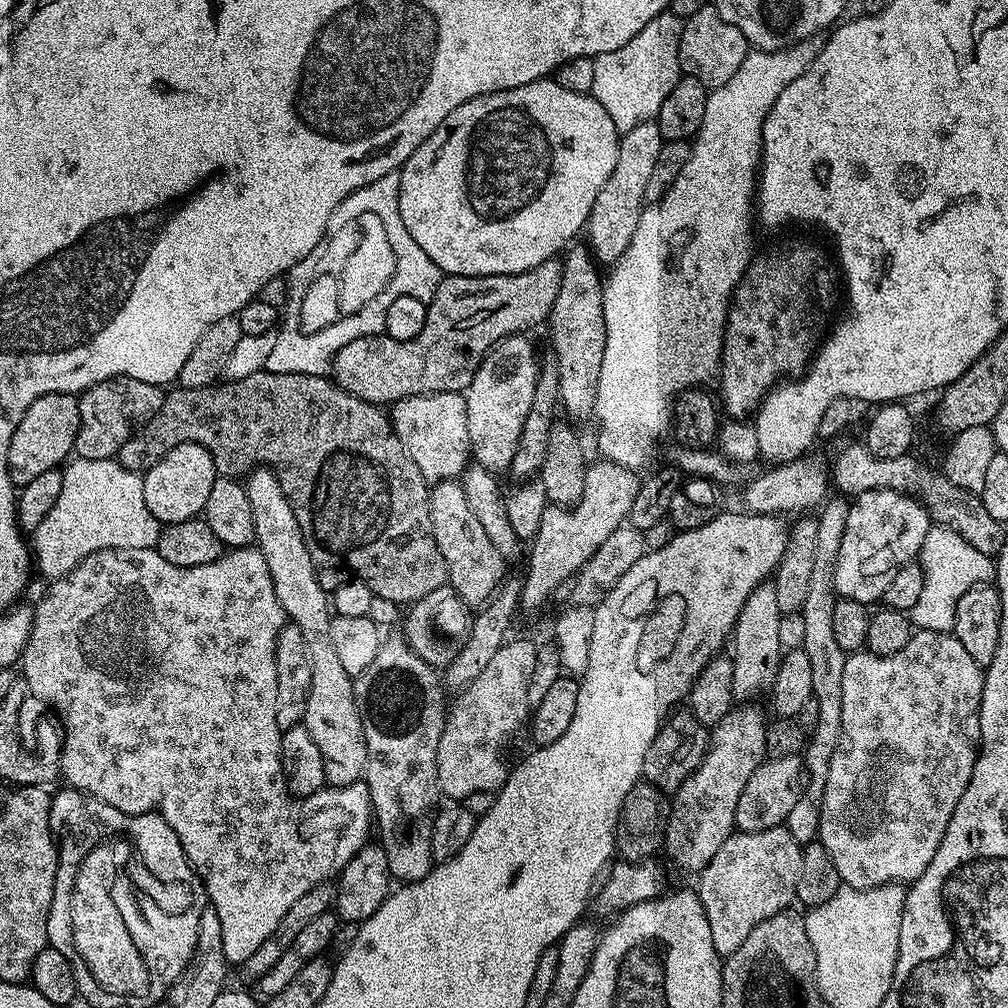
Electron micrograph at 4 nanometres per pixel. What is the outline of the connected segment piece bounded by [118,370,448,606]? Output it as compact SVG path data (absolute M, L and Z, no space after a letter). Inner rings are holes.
M263 371L258 374L250 374L250 378L241 380L224 380L214 384L207 384L201 388L173 387L165 395L162 406L146 426L137 428L136 433L122 446L119 454L120 465L131 472L141 474L149 472L174 446L183 444L200 444L214 458L214 466L221 476L233 478L243 477L257 466L270 466L276 473L282 490L288 495L290 506L294 510L294 518L298 518L298 526L302 530L302 538L306 542L306 550L310 550L310 562L314 562L314 570L318 582L324 591L331 594L335 592L339 584L347 580L361 580L370 586L373 597L389 600L392 604L404 604L411 606L416 600L425 598L426 594L448 584L448 571L442 558L442 550L438 550L438 542L434 538L434 530L430 522L430 502L428 494L430 485L422 478L418 466L406 454L398 434L392 429L391 419L386 415L383 407L366 402L354 394L350 394L345 388L333 382L327 375L315 376L314 374L286 374L285 372Z

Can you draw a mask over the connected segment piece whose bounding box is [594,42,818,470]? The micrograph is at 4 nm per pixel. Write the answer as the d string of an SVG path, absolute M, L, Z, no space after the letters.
M805 42L802 44L796 44L793 48L786 48L782 52L762 52L759 50L749 51L748 56L742 62L742 66L738 66L737 72L734 74L734 78L730 78L730 82L726 82L722 86L711 89L706 98L706 114L702 117L702 126L697 130L694 139L691 141L692 153L690 158L686 158L686 162L680 165L680 173L674 178L674 182L666 190L666 194L658 201L649 203L645 207L644 213L638 218L638 230L634 230L634 238L630 238L630 246L622 254L622 258L617 260L615 264L611 265L609 274L607 273L606 279L603 281L604 285L604 326L606 328L606 346L604 353L602 354L602 372L598 377L598 398L596 399L596 410L594 413L594 420L600 423L600 429L596 432L596 444L600 447L599 455L603 459L612 461L613 464L621 464L627 468L633 470L640 470L640 467L648 460L648 455L652 452L652 443L663 434L664 431L669 431L670 425L672 424L672 405L677 396L681 392L686 391L688 388L695 388L697 386L707 385L707 380L715 381L717 379L720 370L720 355L722 354L722 346L724 345L724 327L728 321L728 306L732 298L733 292L736 291L736 286L739 284L742 277L744 277L745 272L748 271L749 264L752 263L754 259L754 253L752 253L752 244L748 241L748 231L752 228L752 220L754 224L754 197L758 187L758 169L760 166L760 131L762 126L766 122L766 114L770 114L770 110L774 106L774 102L778 102L778 94L782 94L782 90L786 90L786 86L790 86L790 82L794 82L794 78L798 78L798 74L802 74L816 57L818 51L817 45L812 42Z

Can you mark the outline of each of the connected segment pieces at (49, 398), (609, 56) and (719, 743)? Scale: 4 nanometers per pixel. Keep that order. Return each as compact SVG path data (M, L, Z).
M73 393L46 394L35 400L26 414L22 414L22 422L18 422L14 438L10 438L8 472L12 476L13 485L23 486L34 482L38 474L60 468L73 455L76 435L80 429L79 405L80 401Z
M670 10L651 19L626 45L594 58L591 95L602 103L620 133L629 132L659 114L667 94L680 81L680 44L683 19Z
M736 706L711 729L702 762L673 793L664 854L680 870L698 874L735 831L738 800L750 775L766 759L766 719L756 706Z

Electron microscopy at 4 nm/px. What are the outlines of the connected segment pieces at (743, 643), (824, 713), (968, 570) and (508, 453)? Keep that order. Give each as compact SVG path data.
M765 582L759 584L754 590L754 594L750 594L750 598L746 598L746 602L742 605L742 610L736 619L736 626L732 630L730 637L730 659L734 666L734 690L733 697L740 702L752 702L759 692L767 693L771 689L774 682L774 674L778 674L778 666L780 665L780 657L782 655L782 647L780 648L780 620L782 613L778 610L778 597L774 594L775 583Z
M844 498L832 499L825 499L816 516L818 539L814 567L806 593L806 602L798 613L800 632L804 635L802 647L810 658L814 681L812 698L818 702L818 722L814 725L814 730L810 734L810 739L805 743L802 753L806 787L801 791L798 802L794 802L794 810L790 810L786 821L789 834L802 846L813 843L817 839L826 778L830 774L830 762L834 758L834 750L842 734L842 670L846 666L848 656L842 650L842 646L838 646L834 635L834 606L838 599L834 586L834 566L838 562L838 549L842 547L842 534L846 534L849 501Z
M929 527L920 547L918 563L922 566L924 581L922 595L914 602L910 619L913 629L922 632L952 632L958 598L970 590L970 586L987 584L996 579L996 565L993 557L972 548L962 534L951 527Z
M517 334L498 341L484 355L470 386L463 393L471 459L497 474L511 469L514 450L518 450L518 437L522 434L522 422L526 414L530 414L530 402L534 402L538 355L528 338Z

